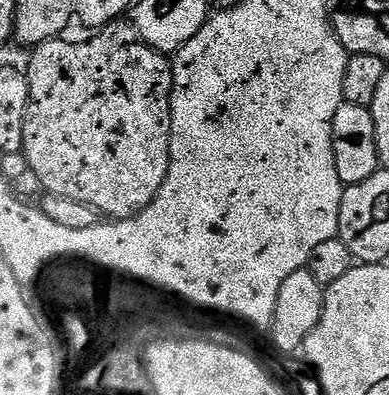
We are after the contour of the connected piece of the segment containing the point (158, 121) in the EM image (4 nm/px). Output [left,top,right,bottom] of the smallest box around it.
[23,21,173,221]

